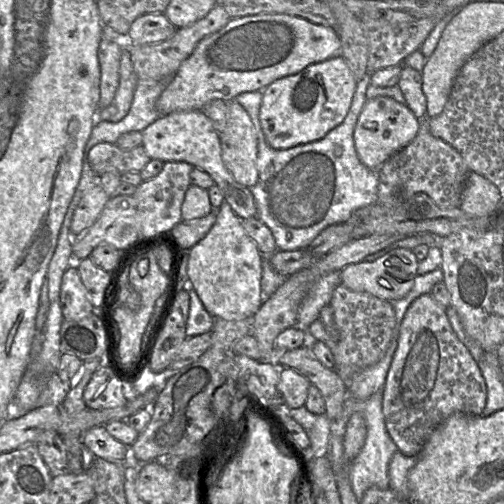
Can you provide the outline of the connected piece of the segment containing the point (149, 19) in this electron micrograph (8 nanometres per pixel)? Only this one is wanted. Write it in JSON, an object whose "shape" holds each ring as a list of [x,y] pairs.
{"shape":[[[163,13],[146,14],[136,18],[127,33],[128,44],[149,45],[169,39],[176,28],[167,20]]]}

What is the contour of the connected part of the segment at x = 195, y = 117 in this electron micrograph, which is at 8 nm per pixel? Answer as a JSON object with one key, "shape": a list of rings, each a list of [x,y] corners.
{"shape":[[[201,111],[175,112],[159,118],[142,132],[142,147],[150,160],[161,162],[185,162],[206,172],[221,190],[224,201],[241,219],[257,217],[257,207],[250,188],[234,180],[221,157],[219,134]]]}

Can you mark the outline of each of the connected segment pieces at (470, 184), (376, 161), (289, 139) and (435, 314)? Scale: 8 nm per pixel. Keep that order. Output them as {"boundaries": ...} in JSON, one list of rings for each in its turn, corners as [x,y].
{"boundaries":[[[[472,171],[465,182],[459,208],[470,215],[485,216],[497,208],[502,198],[503,191],[485,176]]],[[[393,98],[366,100],[354,129],[354,145],[360,161],[369,169],[379,168],[396,152],[407,146],[418,134],[420,120],[411,110]]],[[[339,56],[272,82],[262,91],[259,111],[260,127],[267,144],[273,149],[285,150],[322,139],[345,119],[356,82],[345,60]]],[[[432,293],[415,299],[404,316],[382,394],[387,432],[398,451],[409,457],[417,457],[433,430],[452,414],[483,413],[487,401],[484,377]]]]}

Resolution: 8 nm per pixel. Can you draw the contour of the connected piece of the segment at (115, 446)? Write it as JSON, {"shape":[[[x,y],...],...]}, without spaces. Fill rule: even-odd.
{"shape":[[[103,425],[86,431],[83,443],[95,458],[123,463],[129,455],[129,447],[114,439]]]}

